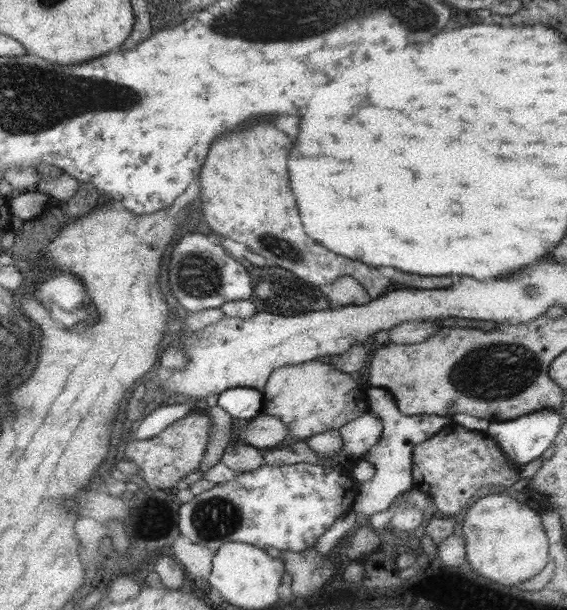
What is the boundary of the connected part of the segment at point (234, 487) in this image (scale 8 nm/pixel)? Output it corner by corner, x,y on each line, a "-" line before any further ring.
304,462
279,466
263,463
182,503
176,527
192,543
213,552
228,542
299,552
312,548
340,516
348,513
357,495
358,483
345,470

